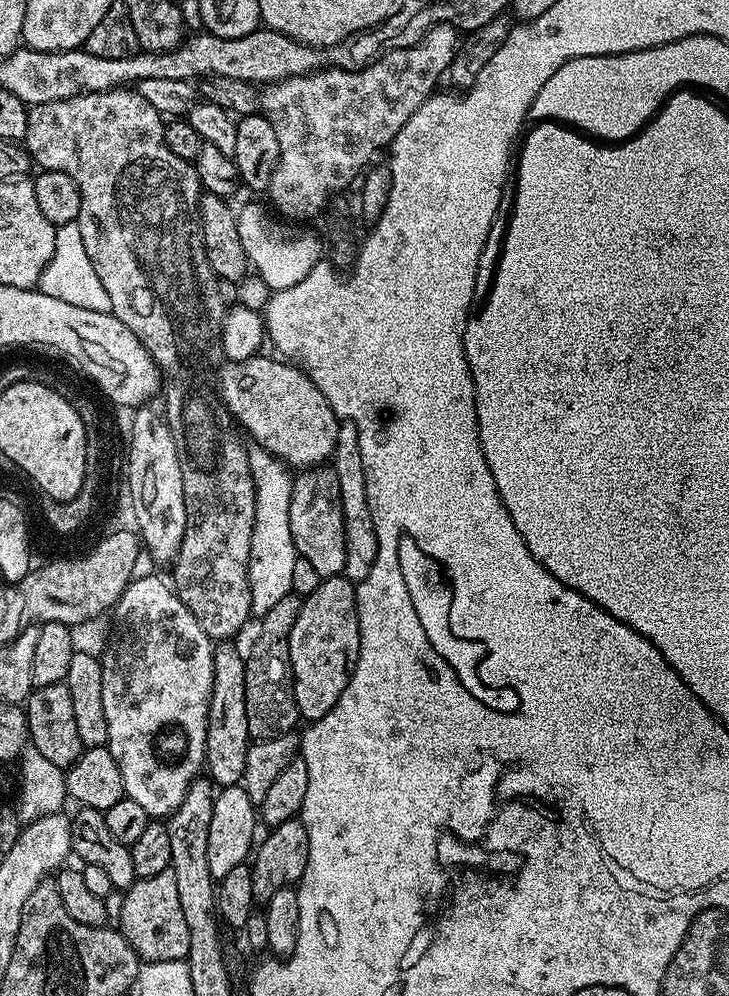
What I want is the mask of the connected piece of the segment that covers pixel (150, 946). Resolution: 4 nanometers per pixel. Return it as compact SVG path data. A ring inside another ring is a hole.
M172 871L137 879L123 896L118 928L141 961L184 960L190 950L190 930L186 926L186 917L182 914L182 901L178 898L178 885Z

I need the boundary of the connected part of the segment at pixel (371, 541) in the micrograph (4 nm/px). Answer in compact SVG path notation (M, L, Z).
M341 421L338 440L333 452L332 467L338 474L339 496L342 498L343 532L346 534L346 566L343 575L352 583L360 583L370 574L377 557L377 531L365 490L365 467L362 466L361 447L355 421Z

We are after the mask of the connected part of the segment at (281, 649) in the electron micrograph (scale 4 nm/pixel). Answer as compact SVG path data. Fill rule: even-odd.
M289 594L281 598L265 616L259 617L260 633L252 644L252 653L247 653L244 662L246 674L246 726L253 741L278 738L293 731L296 720L301 719L300 711L294 698L294 682L290 666L290 630L298 622L298 610L301 597Z

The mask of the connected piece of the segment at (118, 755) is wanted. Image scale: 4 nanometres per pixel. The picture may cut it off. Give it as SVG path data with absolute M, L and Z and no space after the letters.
M155 574L138 576L132 579L126 586L126 590L116 601L114 615L116 621L112 624L112 637L108 640L104 652L100 656L102 666L102 710L106 710L106 730L108 731L108 753L118 762L118 770L122 770L122 786L127 799L138 802L142 810L148 812L152 818L167 818L176 811L186 790L201 775L206 761L206 726L208 725L208 707L210 706L210 694L214 686L214 641L208 637L198 626L198 618L190 614L190 610L182 602L182 598L176 593L175 587L167 579L159 580Z

